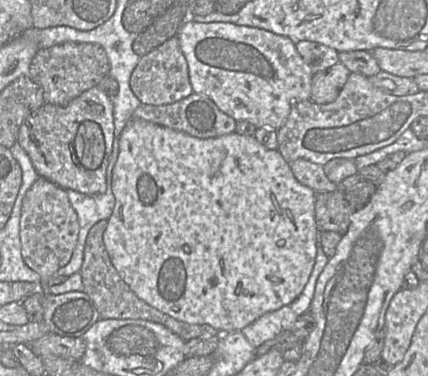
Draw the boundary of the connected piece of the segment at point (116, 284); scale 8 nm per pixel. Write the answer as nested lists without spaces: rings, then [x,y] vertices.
[[[100,220],[90,229],[86,239],[83,264],[79,271],[82,276],[83,291],[92,299],[99,312],[100,319],[143,319],[152,321],[164,325],[186,342],[197,337],[211,337],[221,334],[210,325],[189,324],[179,321],[141,300],[121,278],[111,262],[103,241],[107,225],[107,220]]]

